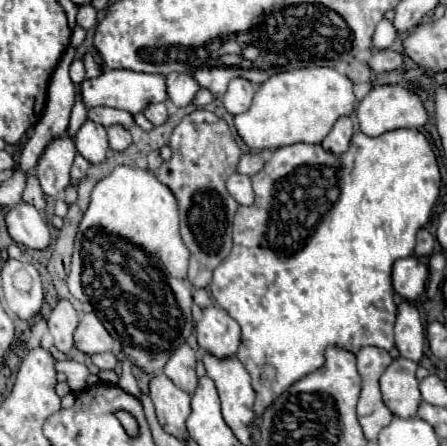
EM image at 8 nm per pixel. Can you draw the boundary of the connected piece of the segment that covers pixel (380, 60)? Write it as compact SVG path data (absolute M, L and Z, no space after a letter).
M392 49L386 51L374 51L370 61L368 61L370 69L374 69L376 73L388 73L394 69L400 69L404 65L404 55Z

